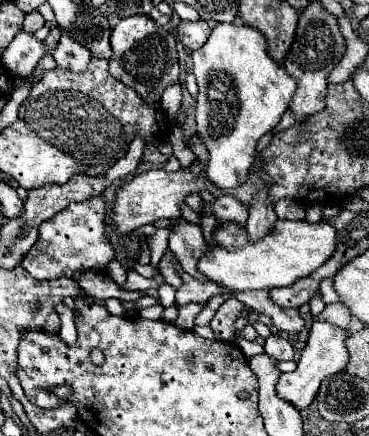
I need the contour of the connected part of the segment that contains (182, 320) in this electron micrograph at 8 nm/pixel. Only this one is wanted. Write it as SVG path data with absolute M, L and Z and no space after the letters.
M189 303L189 305L179 307L179 317L177 317L175 325L179 325L181 329L193 329L193 319L199 311L201 311L201 305L197 305L197 303Z

